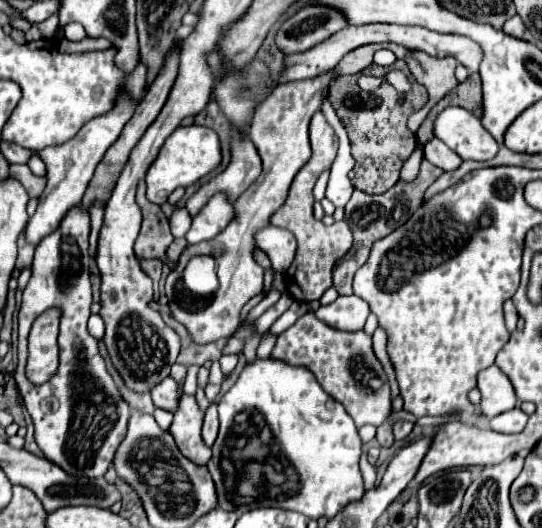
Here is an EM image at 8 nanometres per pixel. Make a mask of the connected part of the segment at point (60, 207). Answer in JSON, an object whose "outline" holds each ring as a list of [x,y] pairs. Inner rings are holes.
{"outline":[[[120,96],[116,102],[116,108],[112,108],[108,114],[92,118],[88,124],[82,126],[82,130],[76,134],[76,138],[72,138],[70,142],[64,142],[58,146],[48,146],[48,148],[40,150],[40,156],[48,168],[48,188],[38,198],[38,208],[26,226],[24,234],[26,234],[28,244],[38,246],[44,236],[52,234],[52,230],[56,230],[56,226],[60,226],[60,222],[64,220],[68,210],[72,210],[74,206],[80,204],[82,194],[94,174],[96,164],[100,162],[100,158],[104,156],[108,146],[112,146],[112,142],[116,142],[116,138],[120,136],[120,130],[132,118],[134,108],[136,108],[136,102],[132,98]]]}

